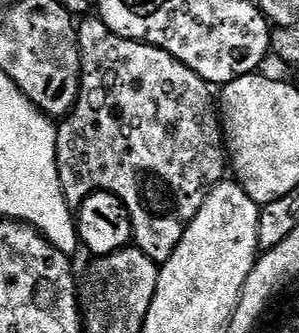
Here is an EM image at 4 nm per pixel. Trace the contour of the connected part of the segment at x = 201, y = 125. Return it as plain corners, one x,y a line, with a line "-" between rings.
98,16
84,17
78,23
77,29
79,32
79,94
70,113
58,123
55,132
57,172
63,195
68,206
77,208
96,190
108,190
111,194
116,194
127,205
127,210
131,214
131,237
134,245
154,262
165,263
169,260
169,256
173,256
177,244
181,244
181,236
185,236
187,225
195,219
195,213
207,199
207,193
219,182
224,181
229,170
229,159
223,141
221,118
217,113
217,102
216,99
215,102
211,99
212,87
201,76
197,76
197,72
181,64
181,60
177,60
169,52
150,46
148,42
134,42
114,34

